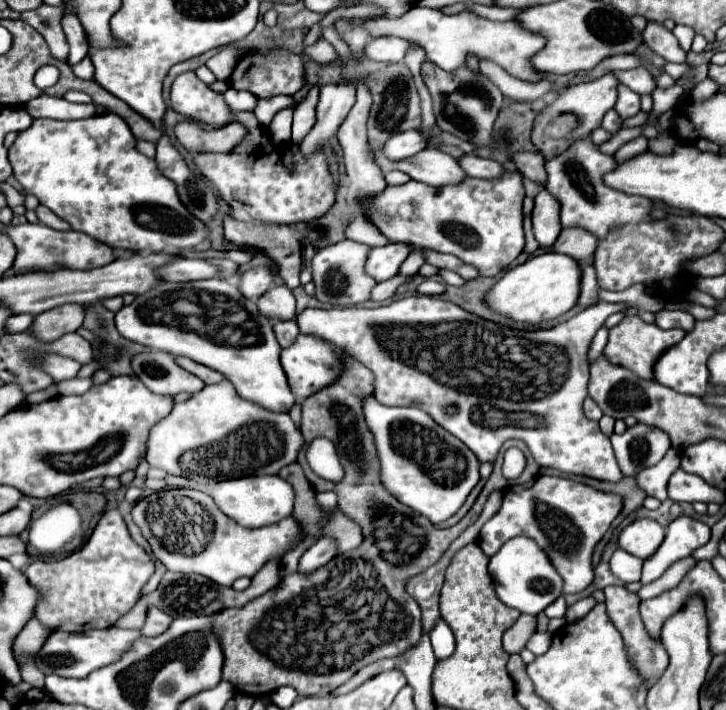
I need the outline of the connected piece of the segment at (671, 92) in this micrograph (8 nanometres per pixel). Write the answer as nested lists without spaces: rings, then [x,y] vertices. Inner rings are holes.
[[[675,84],[668,89],[657,87],[651,94],[653,99],[652,114],[660,117],[664,112],[672,110],[682,95],[684,94],[682,87]]]

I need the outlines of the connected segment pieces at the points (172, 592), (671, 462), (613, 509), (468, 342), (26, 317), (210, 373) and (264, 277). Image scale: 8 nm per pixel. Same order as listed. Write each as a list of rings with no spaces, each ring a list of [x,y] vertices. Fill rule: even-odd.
[[[272,558],[270,562],[264,564],[264,568],[252,578],[252,584],[242,590],[242,592],[236,592],[234,588],[222,588],[218,584],[214,584],[212,580],[204,578],[204,576],[198,576],[198,574],[176,574],[176,572],[166,572],[162,582],[158,584],[158,588],[154,592],[150,592],[148,596],[140,598],[140,602],[126,614],[122,616],[116,626],[120,628],[140,628],[146,620],[146,614],[148,614],[148,606],[156,606],[160,610],[164,610],[166,614],[172,614],[174,618],[178,616],[202,616],[202,614],[214,614],[214,612],[220,612],[224,608],[240,608],[244,604],[248,604],[250,600],[266,594],[268,590],[276,588],[278,582],[280,582],[280,576],[278,576],[278,566],[280,566],[280,558]]]
[[[670,448],[668,454],[652,468],[642,470],[636,476],[638,486],[648,494],[654,496],[658,500],[666,500],[668,498],[667,486],[670,476],[680,468],[680,456],[676,448]]]
[[[536,476],[526,484],[516,484],[504,490],[502,508],[488,520],[488,524],[484,524],[480,532],[480,548],[486,556],[494,556],[510,538],[528,536],[538,542],[564,578],[564,594],[576,594],[590,584],[590,578],[594,578],[594,546],[602,540],[620,510],[622,498],[616,494],[600,492],[570,478]]]
[[[408,296],[408,298],[402,298],[402,300],[396,300],[388,306],[382,306],[382,308],[330,308],[330,310],[318,310],[318,308],[306,308],[304,312],[300,312],[298,316],[294,316],[300,332],[304,334],[314,334],[314,336],[320,336],[328,342],[334,342],[342,348],[348,350],[348,354],[362,362],[366,368],[370,368],[376,376],[376,400],[380,404],[386,404],[386,406],[416,406],[424,412],[428,412],[444,430],[448,430],[450,434],[454,434],[458,440],[462,440],[476,456],[480,462],[490,462],[494,464],[496,462],[496,456],[498,456],[498,450],[500,450],[500,444],[510,440],[510,438],[520,438],[528,444],[534,460],[544,466],[544,468],[554,468],[554,470],[560,470],[560,472],[566,472],[566,474],[578,474],[578,476],[588,476],[588,478],[596,478],[596,480],[604,480],[604,482],[620,482],[622,480],[622,472],[620,468],[616,466],[616,458],[614,458],[614,452],[612,452],[612,446],[610,446],[610,440],[606,434],[602,434],[598,422],[590,420],[584,416],[582,412],[582,402],[584,398],[588,396],[586,392],[586,386],[588,386],[588,350],[590,350],[590,342],[594,338],[594,334],[598,332],[598,328],[606,322],[606,318],[614,312],[624,312],[628,310],[630,306],[628,304],[610,304],[610,302],[596,302],[594,306],[586,308],[584,312],[580,312],[578,316],[566,320],[566,322],[560,322],[552,328],[538,328],[538,330],[518,330],[518,328],[510,328],[510,326],[500,326],[500,324],[494,324],[490,320],[484,320],[472,312],[466,312],[466,310],[460,310],[460,306],[452,304],[452,302],[444,302],[440,298],[434,298],[434,296]],[[454,406],[456,412],[454,414],[448,414],[446,410]]]
[[[16,314],[14,318],[8,320],[6,324],[6,332],[22,332],[22,330],[28,330],[34,322],[34,316],[32,314]]]
[[[176,358],[176,364],[178,366],[182,366],[184,370],[188,370],[188,372],[192,372],[192,374],[196,374],[200,380],[204,380],[204,382],[222,382],[222,374],[220,372],[216,372],[216,370],[212,370],[212,368],[208,368],[208,366],[202,366],[202,364],[198,364],[198,362],[194,362],[194,360],[188,360],[188,358]]]
[[[256,266],[246,270],[240,276],[240,292],[246,298],[260,298],[272,284],[274,284],[274,274],[270,266]]]

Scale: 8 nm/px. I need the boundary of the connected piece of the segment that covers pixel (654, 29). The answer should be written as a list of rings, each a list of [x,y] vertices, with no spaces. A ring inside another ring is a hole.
[[[648,22],[644,32],[644,42],[662,58],[666,58],[668,62],[678,62],[678,64],[686,64],[686,52],[680,48],[678,40],[674,38],[674,34],[670,30],[664,28],[664,24],[660,22]]]

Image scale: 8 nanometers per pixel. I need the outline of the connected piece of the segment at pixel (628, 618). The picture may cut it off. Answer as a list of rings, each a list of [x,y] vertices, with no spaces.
[[[608,586],[608,588],[604,588],[604,594],[606,594],[608,616],[610,616],[610,620],[614,622],[614,626],[620,630],[620,634],[624,638],[628,658],[632,658],[632,664],[636,666],[636,670],[644,678],[646,688],[652,688],[658,682],[658,678],[664,674],[664,670],[668,668],[668,652],[666,652],[666,648],[662,646],[662,642],[654,640],[646,632],[646,628],[642,624],[642,618],[640,618],[640,610],[638,610],[640,598],[638,598],[636,592],[628,592],[624,586]]]

